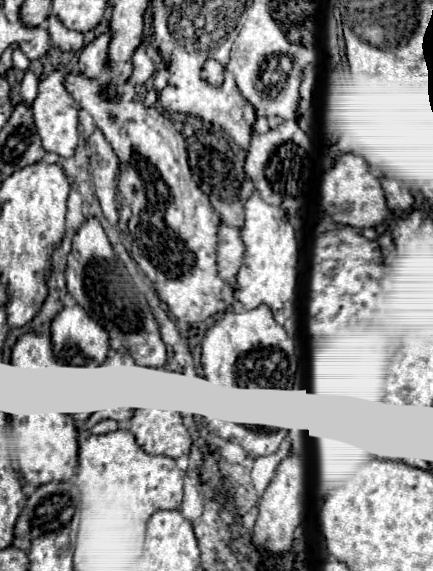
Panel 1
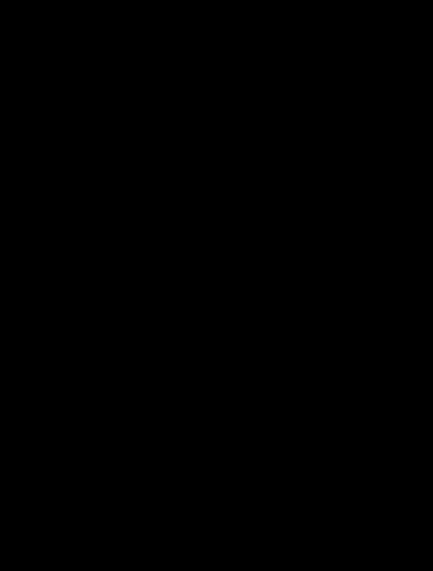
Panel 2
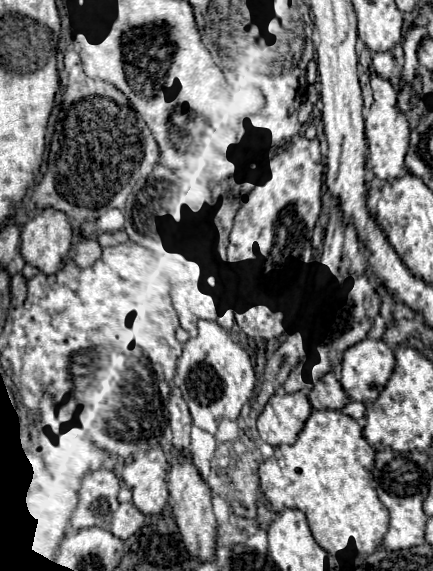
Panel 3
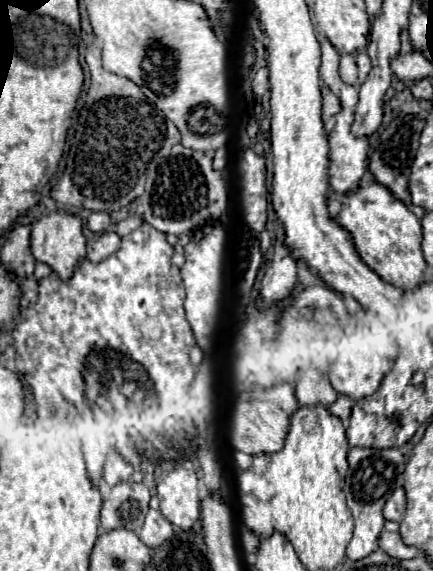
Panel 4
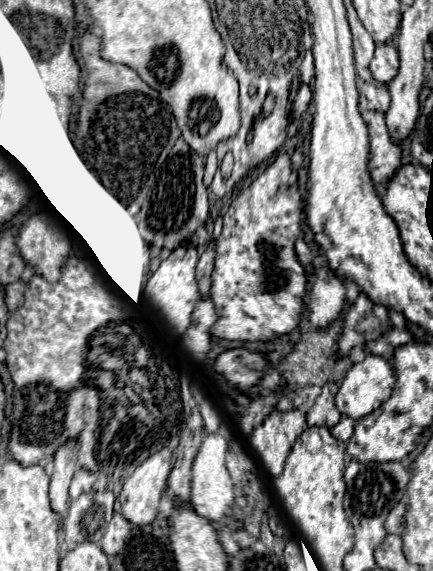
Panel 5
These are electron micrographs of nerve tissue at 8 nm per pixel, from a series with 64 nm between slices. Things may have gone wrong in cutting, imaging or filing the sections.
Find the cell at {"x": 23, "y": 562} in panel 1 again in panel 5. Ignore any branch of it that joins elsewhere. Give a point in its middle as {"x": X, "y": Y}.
{"x": 389, "y": 553}

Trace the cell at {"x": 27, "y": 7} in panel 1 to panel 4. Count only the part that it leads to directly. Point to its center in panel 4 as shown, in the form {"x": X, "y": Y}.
{"x": 410, "y": 66}

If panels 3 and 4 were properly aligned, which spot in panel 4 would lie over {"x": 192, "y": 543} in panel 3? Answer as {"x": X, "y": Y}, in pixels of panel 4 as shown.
{"x": 220, "y": 561}

